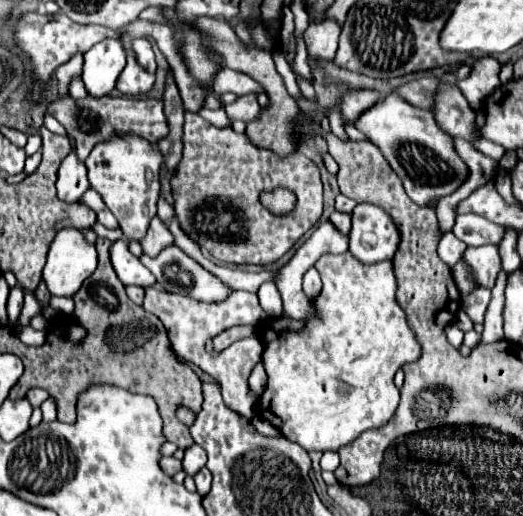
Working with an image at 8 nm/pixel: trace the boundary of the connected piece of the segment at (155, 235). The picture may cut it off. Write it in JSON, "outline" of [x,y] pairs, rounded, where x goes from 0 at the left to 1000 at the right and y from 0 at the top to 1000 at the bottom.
{"outline":[[[294,421],[291,432],[287,432],[287,444],[279,452],[279,459],[268,471],[272,471],[272,486],[283,498],[298,498],[317,475],[329,475],[333,471],[333,459],[321,448],[321,440],[302,421]]]}

